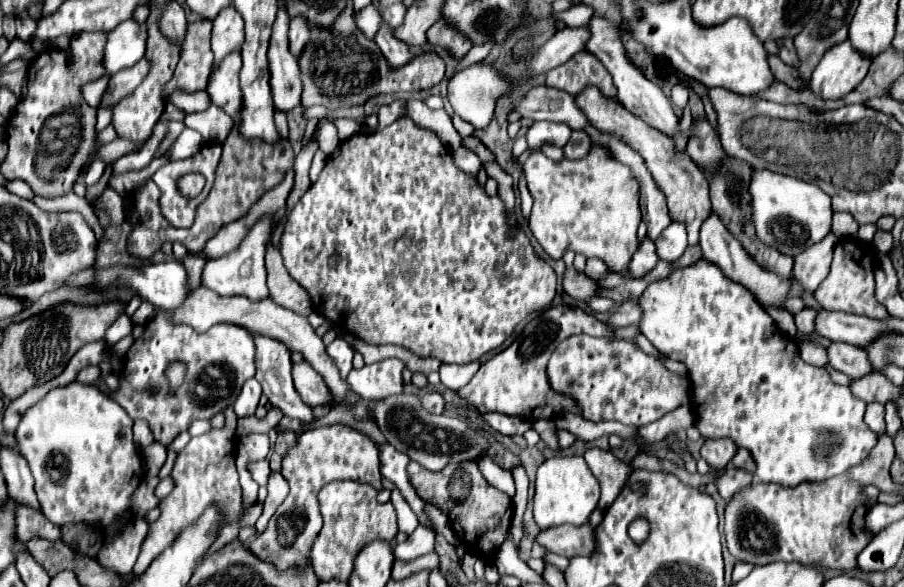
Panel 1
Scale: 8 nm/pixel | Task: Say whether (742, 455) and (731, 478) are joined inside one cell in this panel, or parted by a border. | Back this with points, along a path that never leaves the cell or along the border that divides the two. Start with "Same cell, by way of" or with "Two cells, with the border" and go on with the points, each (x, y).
Two cells, with the border (730, 463), (732, 463), (732, 465), (735, 468), (746, 470), (749, 474), (752, 475)

